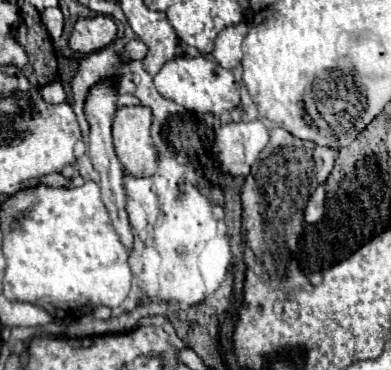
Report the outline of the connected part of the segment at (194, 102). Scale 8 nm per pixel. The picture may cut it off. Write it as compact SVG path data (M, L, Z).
M204 56L198 58L174 58L166 62L160 72L154 76L156 90L166 98L172 100L186 110L194 112L214 112L220 114L224 110L232 110L240 104L240 86L234 80L232 72L220 68L220 64L212 64Z

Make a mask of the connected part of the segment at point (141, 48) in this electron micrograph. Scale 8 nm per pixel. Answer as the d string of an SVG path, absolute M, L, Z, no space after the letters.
M130 40L126 46L124 46L124 60L142 60L146 56L148 48L138 40Z

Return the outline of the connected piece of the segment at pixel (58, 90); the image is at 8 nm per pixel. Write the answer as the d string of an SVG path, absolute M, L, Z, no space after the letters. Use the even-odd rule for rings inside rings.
M50 82L44 88L40 88L40 96L50 104L60 104L66 100L66 94L64 94L64 88L60 82Z

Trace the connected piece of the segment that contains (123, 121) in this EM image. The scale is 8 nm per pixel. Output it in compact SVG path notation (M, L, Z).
M122 106L112 124L114 148L120 164L132 176L152 176L158 152L150 136L152 110L146 106Z

